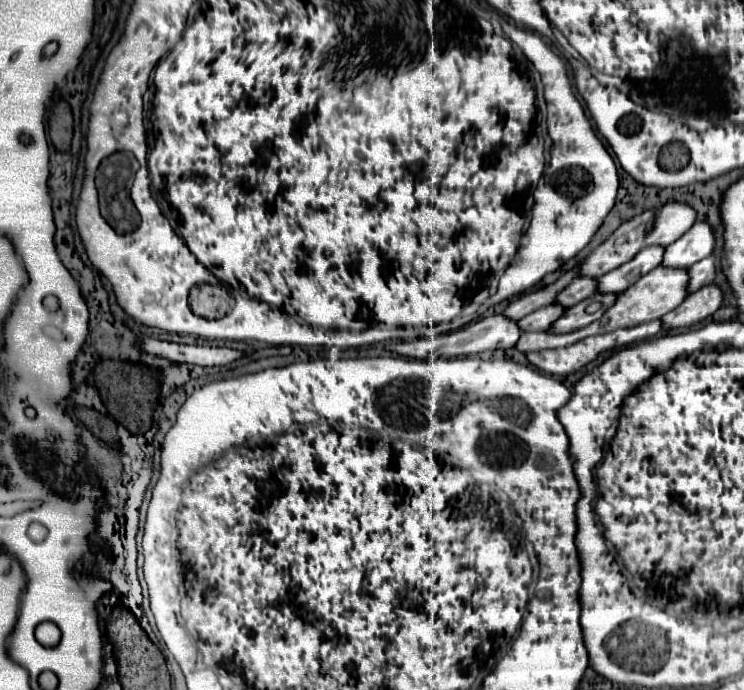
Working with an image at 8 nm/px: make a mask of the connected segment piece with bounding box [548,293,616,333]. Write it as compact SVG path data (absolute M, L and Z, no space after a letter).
M594 293L592 297L580 301L580 305L574 305L570 309L564 311L562 317L558 317L548 333L572 333L572 331L578 331L586 325L590 325L592 321L600 319L604 315L604 311L608 307L612 307L616 301L616 295L600 295L600 293Z

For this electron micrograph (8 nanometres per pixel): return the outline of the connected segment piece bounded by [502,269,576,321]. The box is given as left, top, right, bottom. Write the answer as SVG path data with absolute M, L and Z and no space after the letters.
M572 269L570 273L562 275L554 285L548 285L544 289L538 289L538 291L532 291L524 297L518 297L510 303L510 305L502 312L502 315L506 315L512 321L518 321L520 317L540 309L540 307L546 307L546 305L552 305L554 303L554 297L558 293L558 289L562 289L564 285L568 285L568 281L572 281L576 277L576 269Z

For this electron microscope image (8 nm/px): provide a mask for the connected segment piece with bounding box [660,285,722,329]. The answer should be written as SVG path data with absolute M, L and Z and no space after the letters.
M708 285L692 295L686 297L684 303L680 303L674 311L666 313L662 321L662 329L680 329L680 327L692 327L708 317L720 307L722 303L722 291L714 285Z

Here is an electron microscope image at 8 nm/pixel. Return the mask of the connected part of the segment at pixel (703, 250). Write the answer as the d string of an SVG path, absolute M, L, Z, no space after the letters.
M696 221L688 233L684 233L678 241L668 245L664 251L662 267L670 269L688 269L696 261L702 261L704 257L710 257L714 249L714 235L708 223Z

